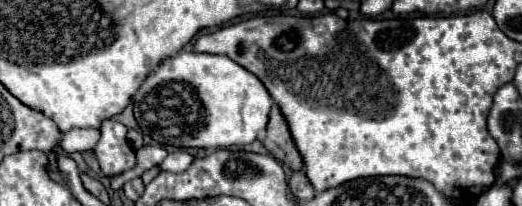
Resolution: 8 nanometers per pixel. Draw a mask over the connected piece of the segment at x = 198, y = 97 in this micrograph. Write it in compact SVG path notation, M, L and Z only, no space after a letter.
M181 50L177 56L163 60L161 66L151 72L137 94L133 96L135 120L143 134L151 136L155 142L171 148L233 148L251 144L261 130L265 130L269 120L269 110L273 98L265 86L237 62L227 56L199 54Z

